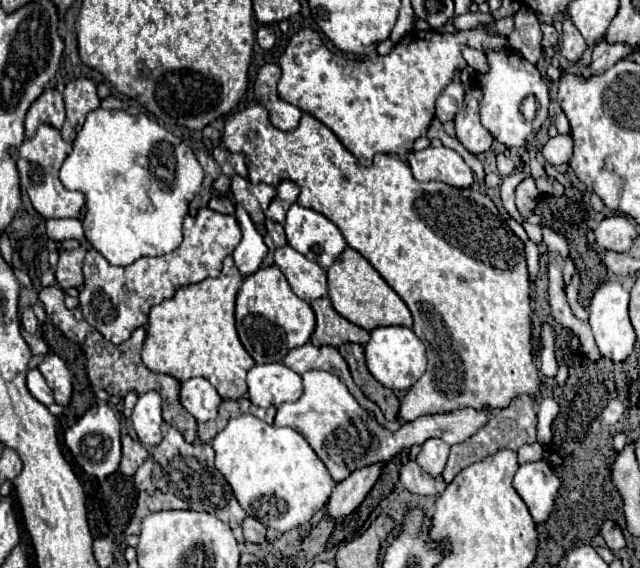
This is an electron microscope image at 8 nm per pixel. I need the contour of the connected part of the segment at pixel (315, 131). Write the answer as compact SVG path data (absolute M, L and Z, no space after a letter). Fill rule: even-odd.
M259 103L247 107L243 111L237 111L235 115L231 115L225 121L223 143L225 143L225 147L231 153L243 153L245 155L247 169L249 169L249 181L251 183L267 183L267 185L273 185L273 187L277 187L281 181L289 181L289 179L293 183L297 183L299 189L301 189L299 205L303 205L307 209L313 209L317 213L323 213L327 219L331 219L341 229L347 245L353 247L355 251L359 251L379 271L379 275L395 289L395 293L407 303L407 307L409 307L409 311L413 315L413 321L415 321L413 323L413 331L423 341L423 345L427 349L427 369L425 369L423 377L403 397L401 409L399 409L399 415L397 415L399 421L407 423L407 421L415 421L417 417L427 415L427 413L455 411L455 409L461 409L461 407L481 409L481 407L489 405L493 409L501 409L501 407L507 407L511 403L511 399L517 397L517 395L523 395L523 393L533 395L533 397L539 395L541 381L539 381L535 359L533 359L533 351L531 351L531 321L529 321L529 315L531 315L529 291L531 289L529 289L529 275L527 275L525 255L523 255L521 249L517 249L517 245L523 245L523 241L519 241L519 237L513 231L509 231L507 221L501 217L499 209L495 207L495 203L485 193L473 191L473 189L457 189L457 187L451 187L451 185L441 183L441 181L427 181L427 183L415 181L407 163L403 163L403 161L399 161L399 159L395 159L391 155L383 155L383 153L375 155L371 167L361 167L357 163L357 159L335 137L335 133L327 125L323 125L319 119L315 119L313 115L303 113L303 117L299 121L299 127L295 131L287 131L285 133L285 131L279 131L277 127L271 125L269 113Z

